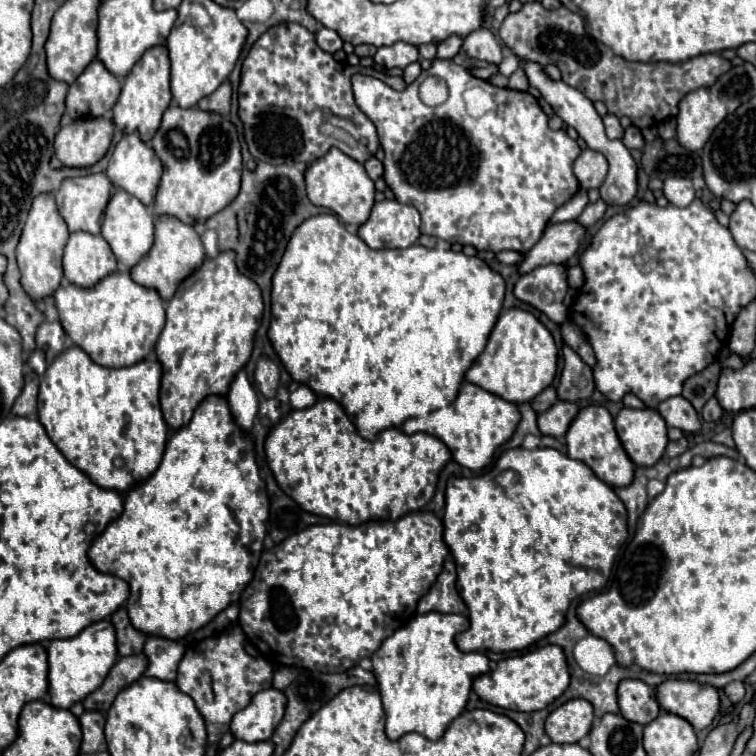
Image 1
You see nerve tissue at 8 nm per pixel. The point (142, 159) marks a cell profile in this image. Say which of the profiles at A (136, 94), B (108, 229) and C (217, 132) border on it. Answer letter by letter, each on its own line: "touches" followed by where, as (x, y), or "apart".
A: touches (138, 136)
B: touches (133, 196)
C: touches (161, 173)

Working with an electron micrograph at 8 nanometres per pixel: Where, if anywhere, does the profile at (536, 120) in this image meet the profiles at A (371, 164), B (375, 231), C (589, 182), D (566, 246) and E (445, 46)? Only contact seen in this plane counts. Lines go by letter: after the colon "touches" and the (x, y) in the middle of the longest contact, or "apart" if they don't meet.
A: touches (383, 168)
B: touches (414, 208)
C: touches (574, 172)
D: touches (537, 240)
E: touches (443, 58)

